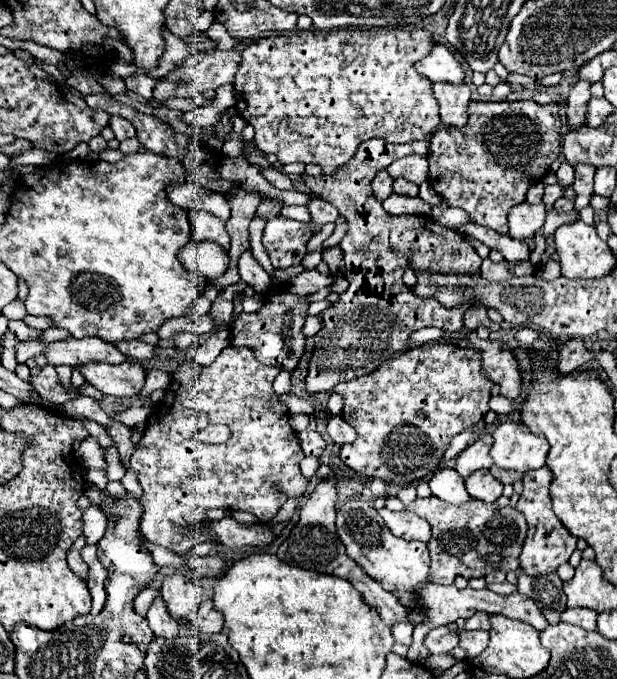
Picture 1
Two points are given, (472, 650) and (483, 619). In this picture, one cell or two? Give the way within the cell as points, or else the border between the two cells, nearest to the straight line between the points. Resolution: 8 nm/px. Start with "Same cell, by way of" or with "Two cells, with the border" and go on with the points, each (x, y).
Two cells, with the border (463, 629), (466, 631), (473, 631), (478, 629), (490, 631)

